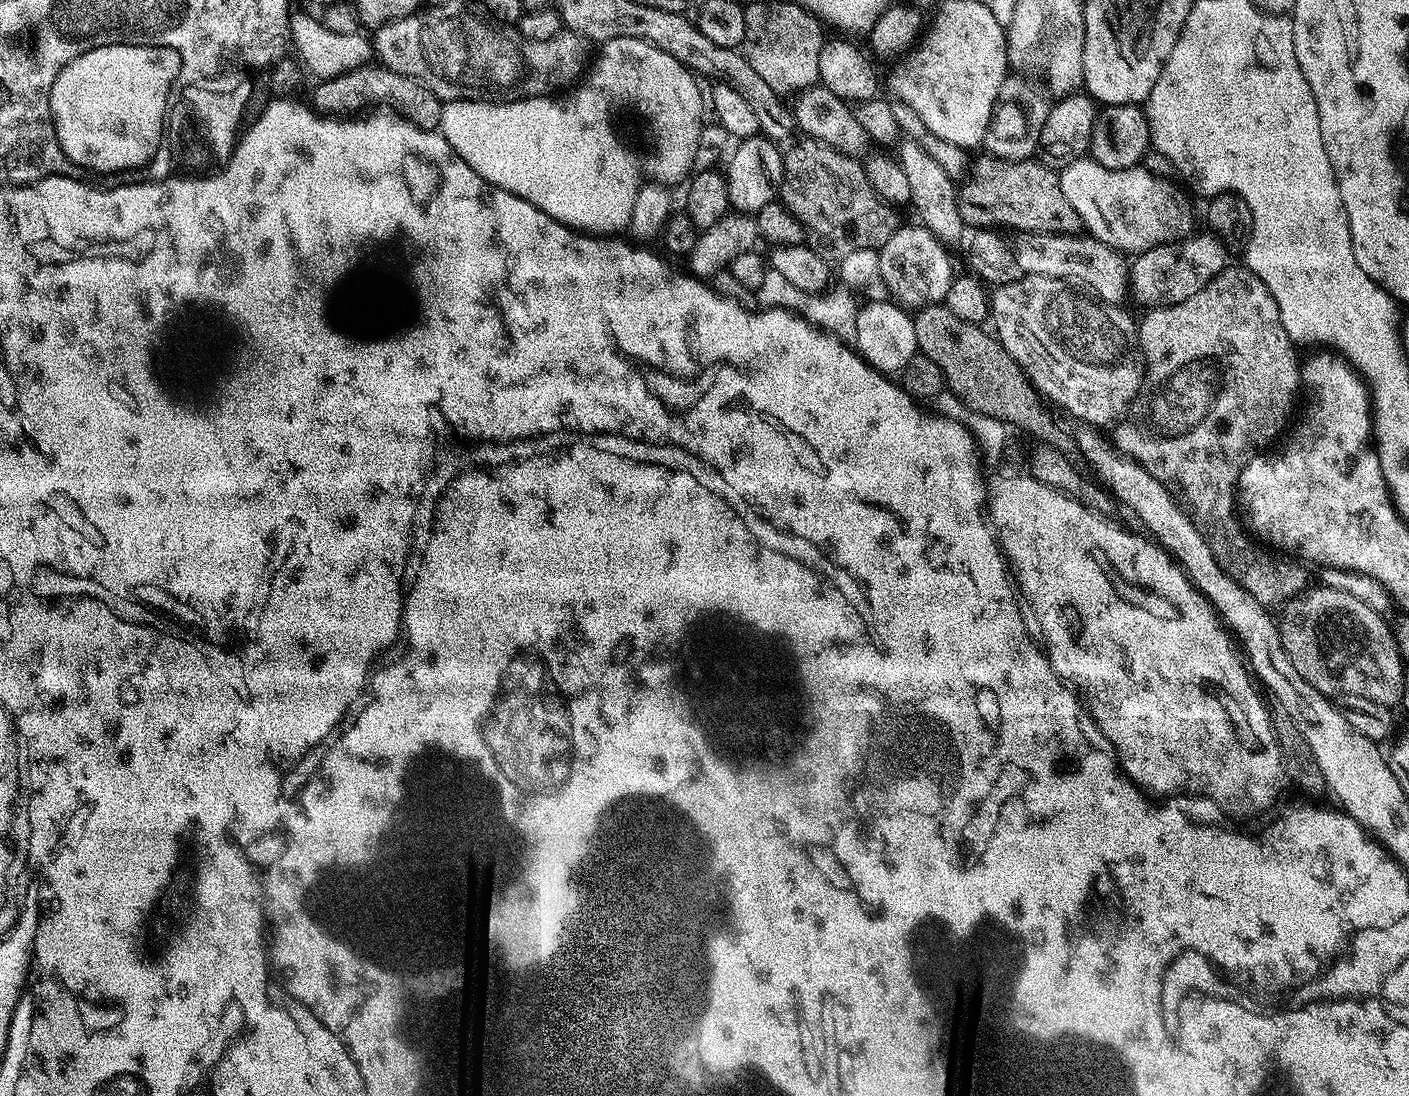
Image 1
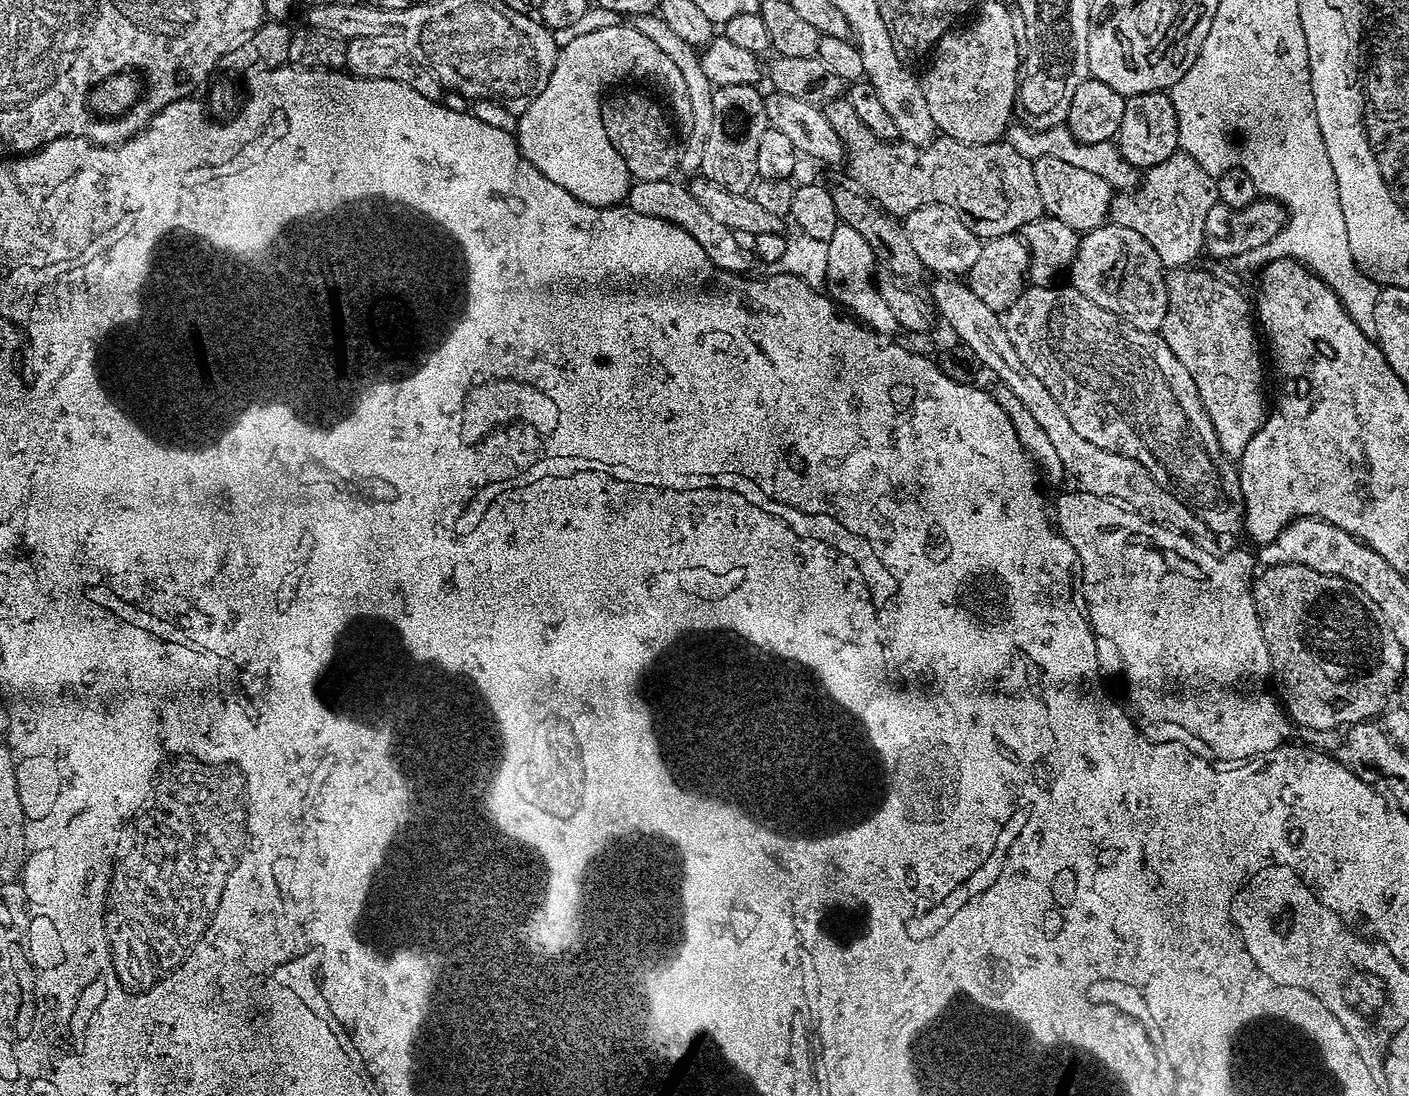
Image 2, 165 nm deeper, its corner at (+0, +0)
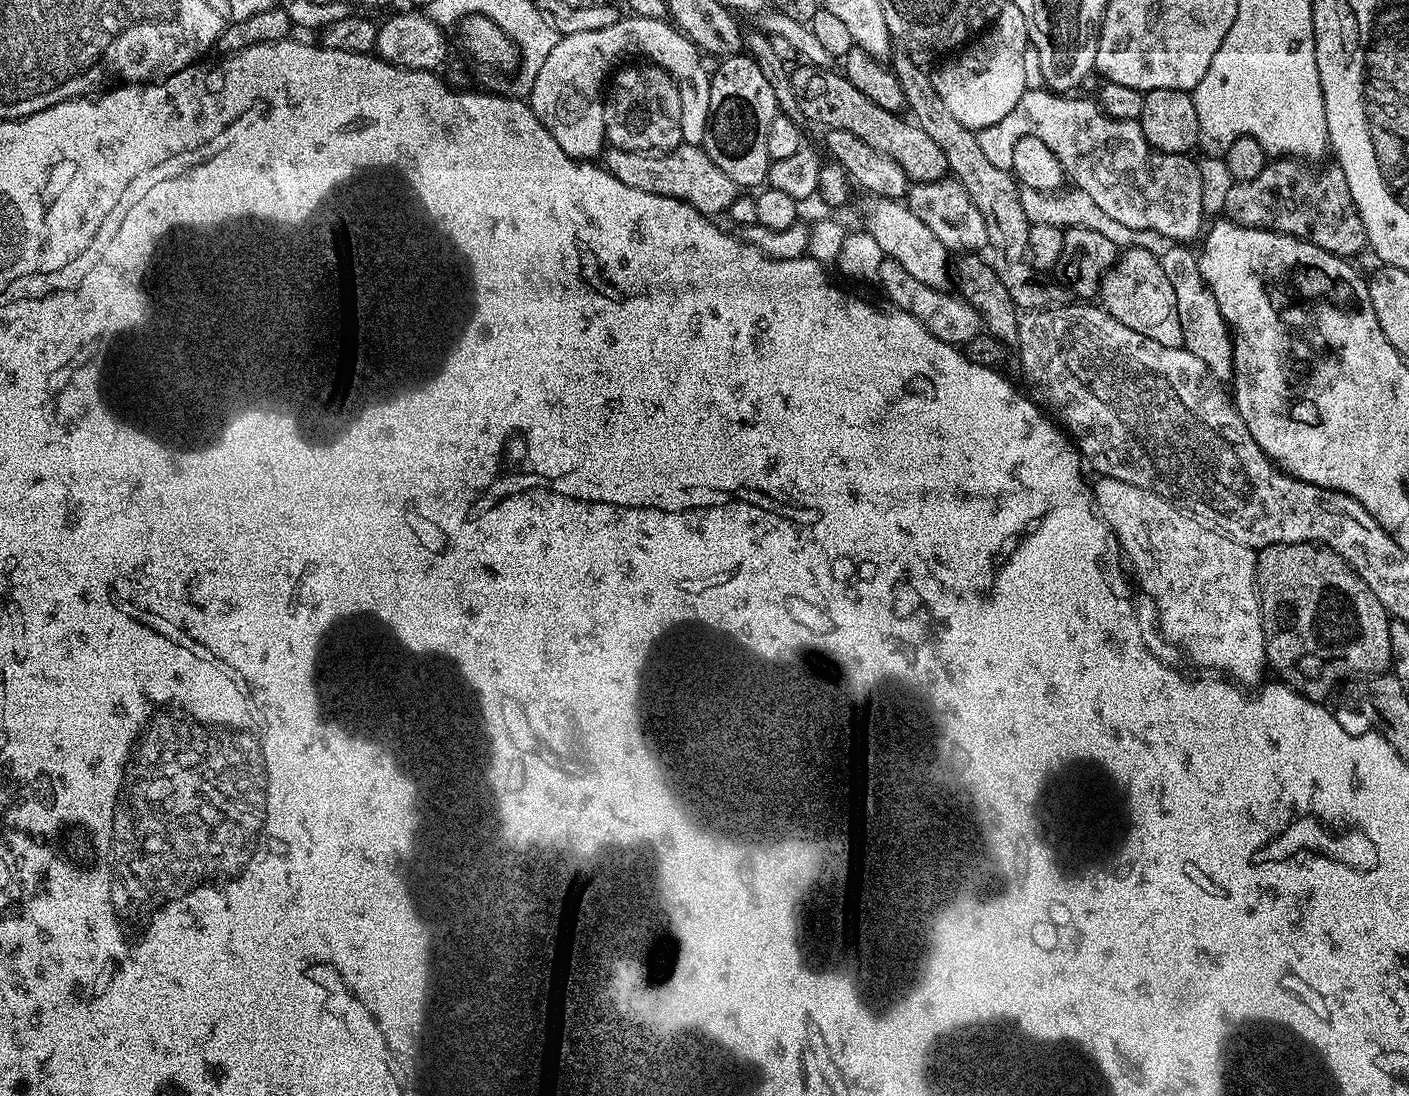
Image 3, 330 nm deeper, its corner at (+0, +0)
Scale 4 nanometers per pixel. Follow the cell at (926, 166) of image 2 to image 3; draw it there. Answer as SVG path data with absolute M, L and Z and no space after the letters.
M807 62L801 65L800 69L796 68L791 73L791 79L804 118L817 116L824 123L825 129L850 130L854 138L862 138L866 146L874 146L874 150L898 162L909 181L925 184L943 180L949 175L946 154L938 150L938 142L934 142L934 138L930 138L930 134L926 134L926 130L922 130L919 124L890 110L882 110L878 102L870 102L866 94L861 94L854 86L850 86L848 79L839 71L832 72L833 70L818 68Z

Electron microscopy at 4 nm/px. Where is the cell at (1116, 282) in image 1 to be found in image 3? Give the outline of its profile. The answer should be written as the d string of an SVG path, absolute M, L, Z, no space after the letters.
M1125 247L1100 279L1098 300L1104 311L1118 318L1122 326L1130 326L1130 330L1138 330L1138 334L1146 334L1146 338L1154 338L1154 342L1162 342L1162 346L1183 345L1178 294L1174 294L1174 286L1170 286L1170 278L1166 278L1166 270L1162 270L1160 257L1150 250Z

